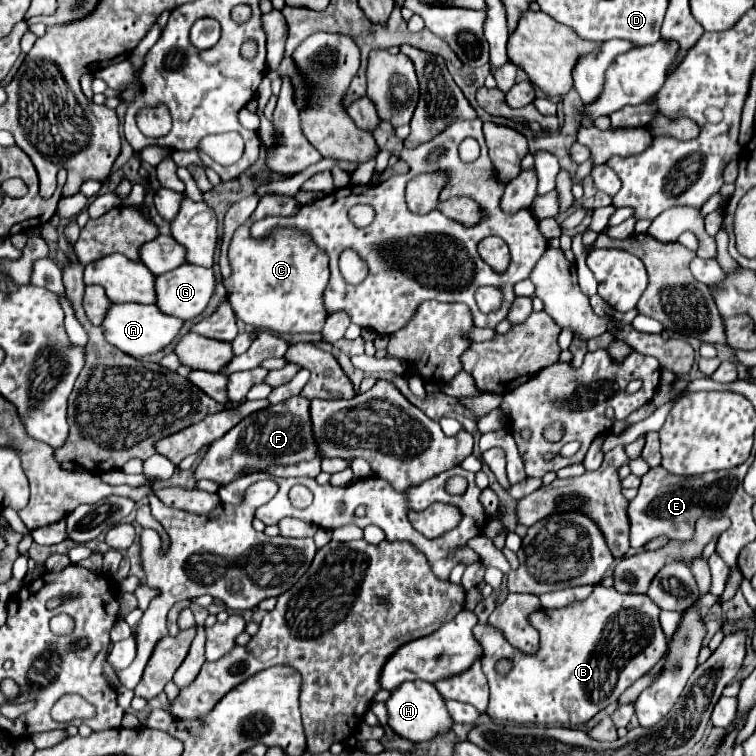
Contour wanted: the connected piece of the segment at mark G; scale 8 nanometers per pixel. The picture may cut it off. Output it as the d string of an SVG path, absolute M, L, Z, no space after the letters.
M183 263L181 267L155 277L157 301L161 313L179 317L183 321L195 319L207 307L213 289L213 269Z

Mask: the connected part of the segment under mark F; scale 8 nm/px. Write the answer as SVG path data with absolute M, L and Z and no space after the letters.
M301 395L289 397L283 403L269 405L239 425L235 425L225 437L213 443L195 471L197 479L211 479L219 485L245 475L247 467L267 469L271 465L293 465L317 457L317 443L313 441L311 419L309 419L309 401Z

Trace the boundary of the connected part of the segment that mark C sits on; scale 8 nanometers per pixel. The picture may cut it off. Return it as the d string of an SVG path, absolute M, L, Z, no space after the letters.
M265 195L259 201L253 215L233 233L229 245L231 277L223 279L223 285L227 289L227 299L233 305L233 311L247 325L279 333L319 333L327 319L323 309L323 291L329 281L329 255L315 245L309 233L299 229L273 229L273 233L263 239L253 239L249 233L249 227L255 221L267 215L295 213L295 207L297 203L293 197Z

